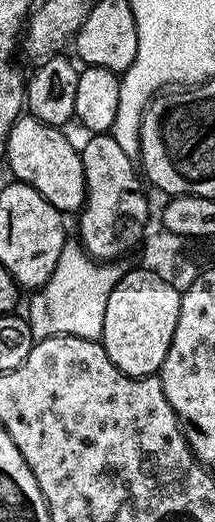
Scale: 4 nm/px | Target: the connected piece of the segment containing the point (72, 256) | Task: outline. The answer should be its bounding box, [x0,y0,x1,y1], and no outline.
[26,239,128,340]

